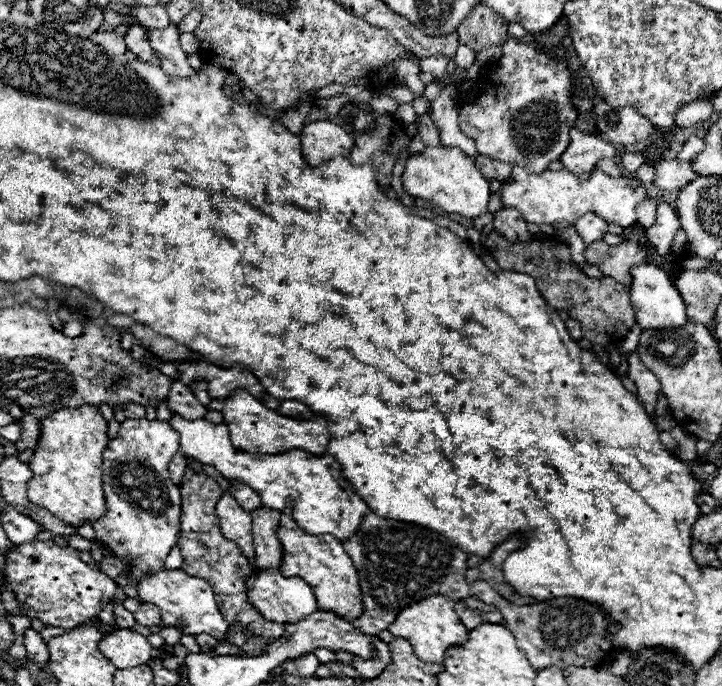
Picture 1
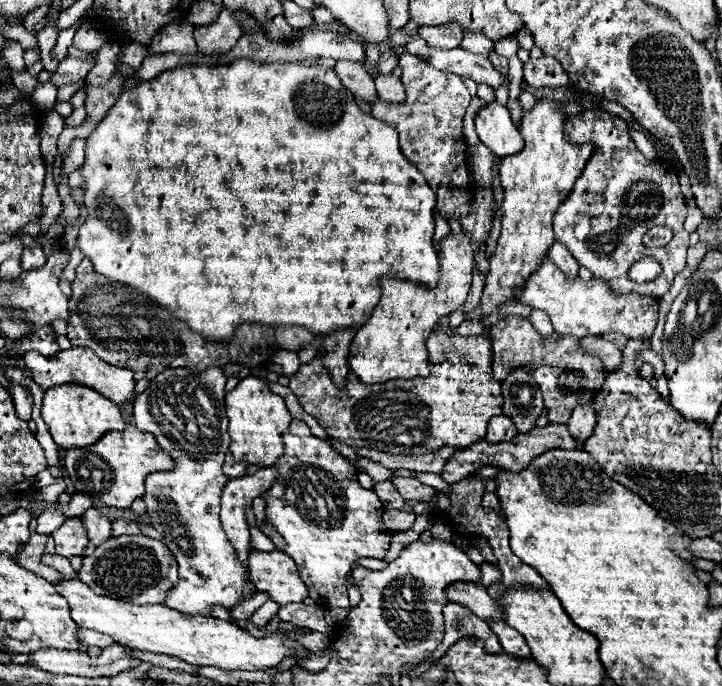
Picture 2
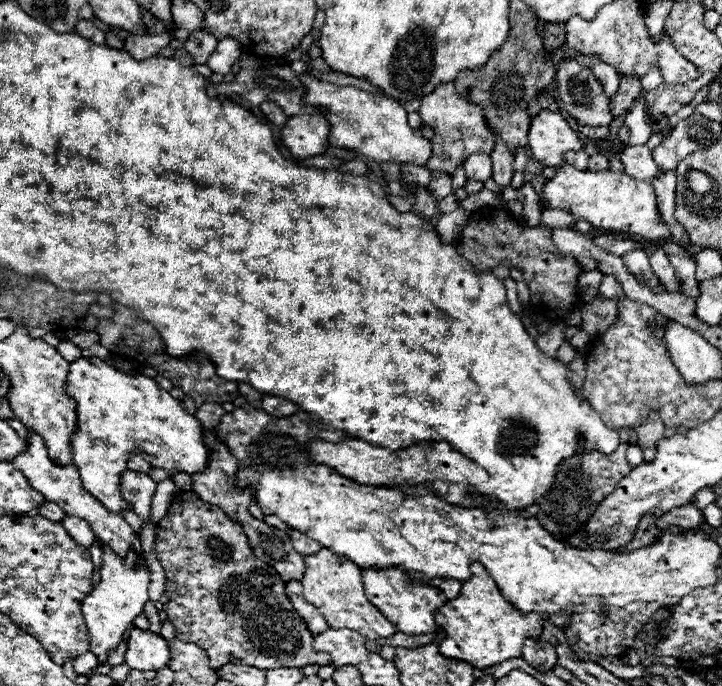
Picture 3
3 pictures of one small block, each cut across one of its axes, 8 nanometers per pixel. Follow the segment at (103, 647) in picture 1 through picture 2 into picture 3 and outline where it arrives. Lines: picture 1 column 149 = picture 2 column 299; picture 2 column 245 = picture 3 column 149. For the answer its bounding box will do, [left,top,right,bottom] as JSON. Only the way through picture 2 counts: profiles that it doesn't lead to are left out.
[126,628,170,670]

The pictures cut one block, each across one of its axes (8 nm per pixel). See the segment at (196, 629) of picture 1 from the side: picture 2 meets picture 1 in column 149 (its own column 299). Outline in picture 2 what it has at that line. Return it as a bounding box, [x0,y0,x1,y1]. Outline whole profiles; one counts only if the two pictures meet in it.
[248,550,308,604]

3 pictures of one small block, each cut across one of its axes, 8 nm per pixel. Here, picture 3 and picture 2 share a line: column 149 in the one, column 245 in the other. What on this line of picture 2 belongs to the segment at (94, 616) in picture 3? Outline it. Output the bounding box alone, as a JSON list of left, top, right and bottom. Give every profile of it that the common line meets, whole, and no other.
[134,366,252,616]

